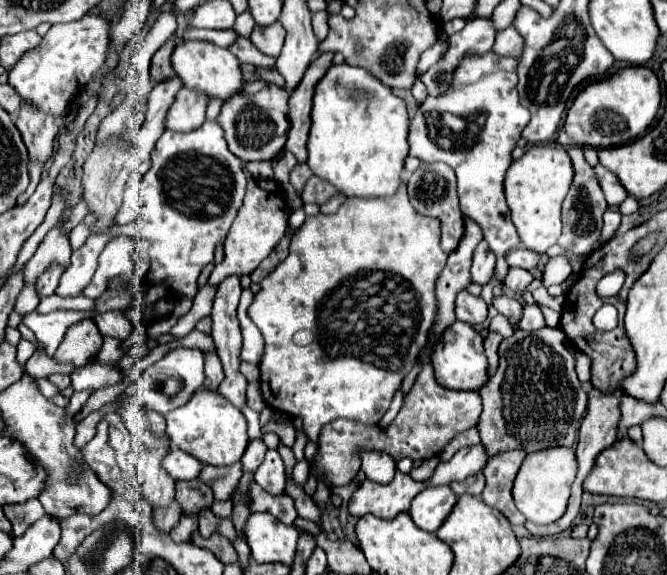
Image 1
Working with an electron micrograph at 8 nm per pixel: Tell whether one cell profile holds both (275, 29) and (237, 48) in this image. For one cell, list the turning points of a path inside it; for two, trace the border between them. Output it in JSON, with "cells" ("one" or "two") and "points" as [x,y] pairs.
{"cells":"two","points":[[249,38],[251,43],[261,53],[274,57],[276,60]]}

